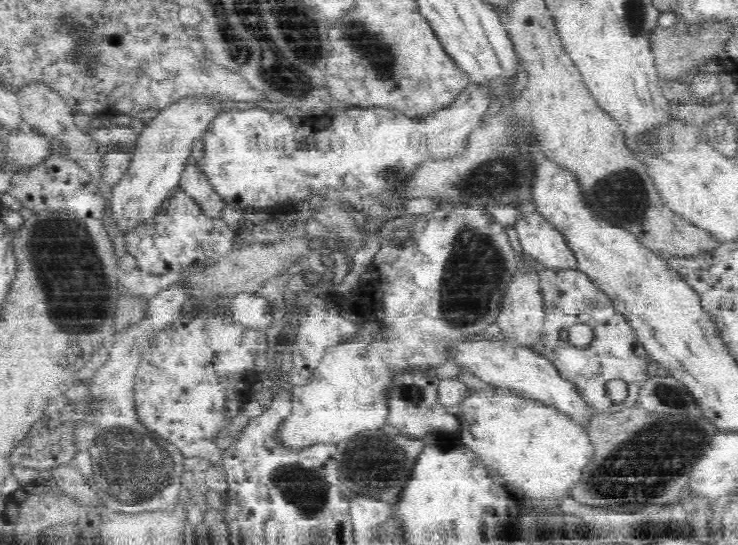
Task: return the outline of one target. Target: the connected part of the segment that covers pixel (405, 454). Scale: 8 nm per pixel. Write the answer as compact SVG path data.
M380 428L376 431L366 431L357 433L350 438L344 438L337 443L337 467L340 475L340 482L343 482L353 494L367 496L385 503L390 503L393 507L400 502L402 492L412 478L412 473L422 452L422 449L431 441L431 438L414 438L399 431Z

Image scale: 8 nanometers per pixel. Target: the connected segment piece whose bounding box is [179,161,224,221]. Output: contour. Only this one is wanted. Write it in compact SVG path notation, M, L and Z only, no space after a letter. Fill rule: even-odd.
M193 161L186 166L179 188L194 199L202 214L210 219L222 221L222 210L224 210L222 197L200 173L197 166L194 166Z

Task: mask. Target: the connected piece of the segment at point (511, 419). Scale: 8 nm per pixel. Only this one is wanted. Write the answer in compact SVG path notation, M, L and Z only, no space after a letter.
M502 389L484 390L484 392L470 392L459 402L454 411L459 420L457 434L453 437L460 445L471 448L488 466L496 468L506 482L524 486L524 494L532 498L548 498L548 500L562 500L568 496L570 488L584 478L586 466L594 458L594 444L592 444L588 430L574 424L566 415L532 400L524 400L516 394Z

